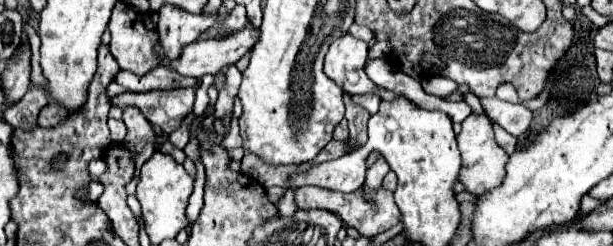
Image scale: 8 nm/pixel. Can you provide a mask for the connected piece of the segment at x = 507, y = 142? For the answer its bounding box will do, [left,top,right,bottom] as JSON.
[492,121,518,154]

